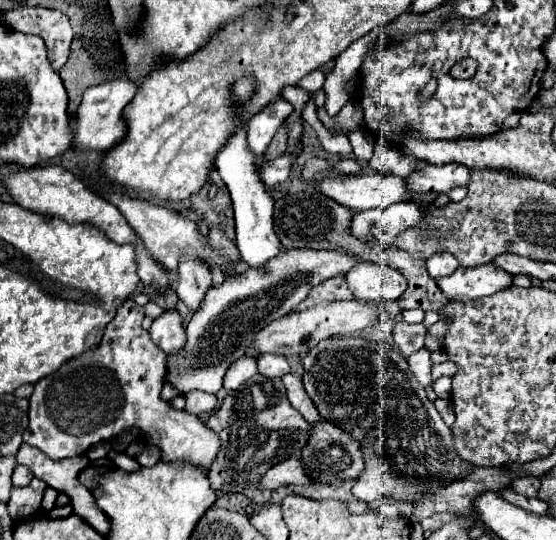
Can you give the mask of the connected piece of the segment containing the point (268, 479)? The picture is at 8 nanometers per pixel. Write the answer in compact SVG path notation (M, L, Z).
M290 457L278 465L274 465L262 479L262 485L266 489L278 489L288 485L310 485L314 481L306 479L306 469L302 467L302 461L298 457Z

